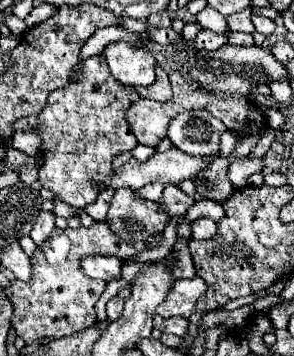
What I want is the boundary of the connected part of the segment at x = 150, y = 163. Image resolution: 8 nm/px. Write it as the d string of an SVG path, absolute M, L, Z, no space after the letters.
M169 148L163 154L155 154L145 162L131 158L125 166L121 166L109 184L95 182L99 190L111 188L131 188L139 190L149 182L163 182L163 184L179 184L197 176L213 158L193 158L189 154L181 154L177 148Z

